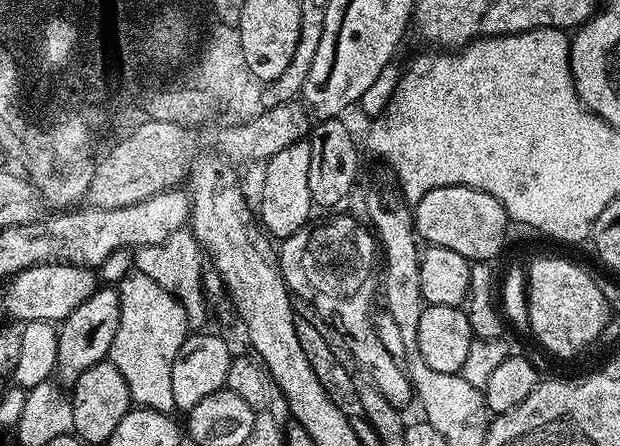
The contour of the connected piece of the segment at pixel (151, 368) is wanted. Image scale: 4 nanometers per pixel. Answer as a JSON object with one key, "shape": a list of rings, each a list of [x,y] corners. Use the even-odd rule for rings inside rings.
{"shape":[[[130,269],[122,277],[119,294],[119,329],[115,333],[115,341],[111,341],[108,362],[113,363],[123,375],[123,381],[127,381],[129,398],[137,407],[168,415],[175,408],[175,393],[171,393],[171,365],[183,341],[191,333],[187,313],[174,295],[136,269]]]}

